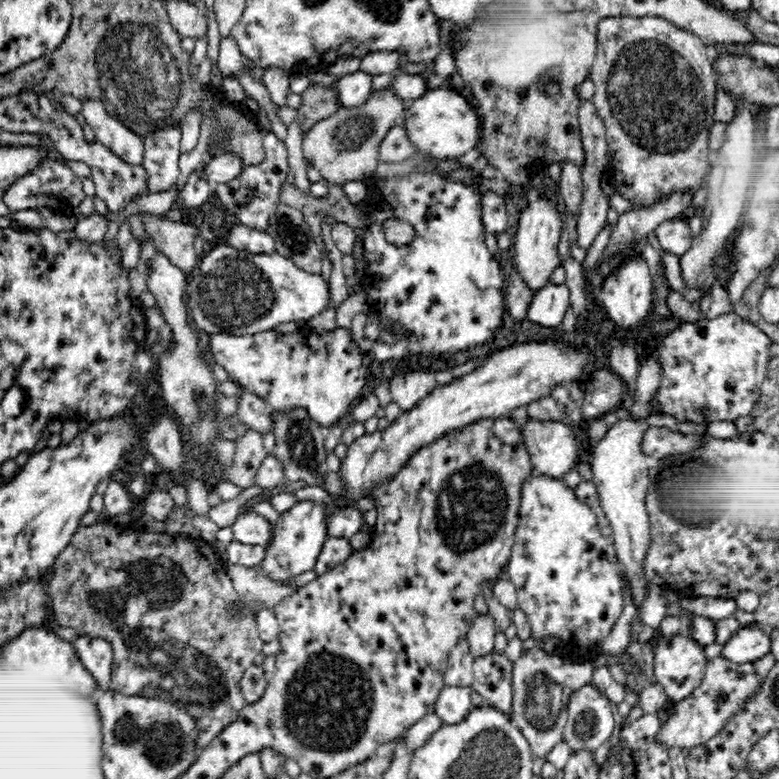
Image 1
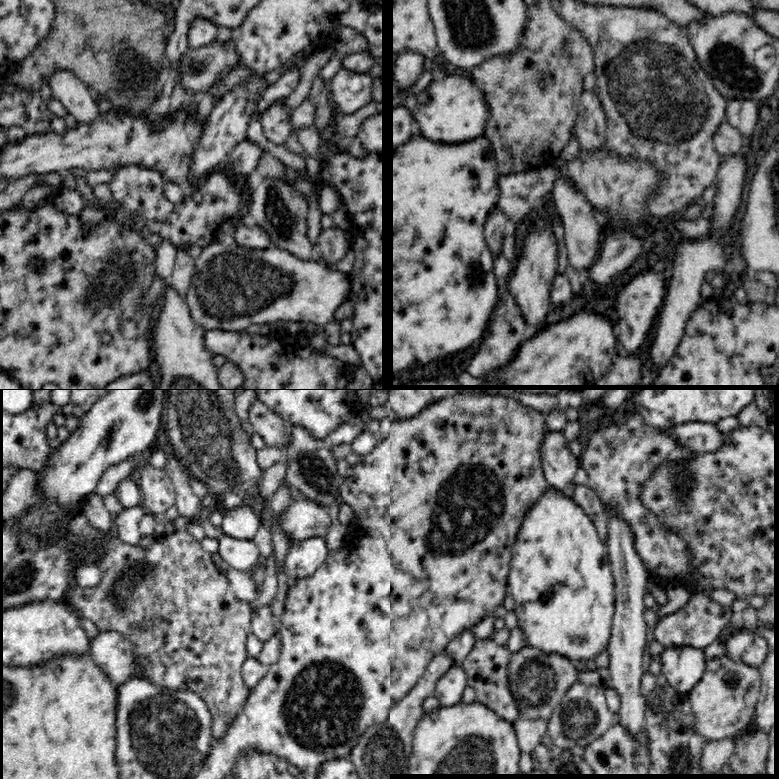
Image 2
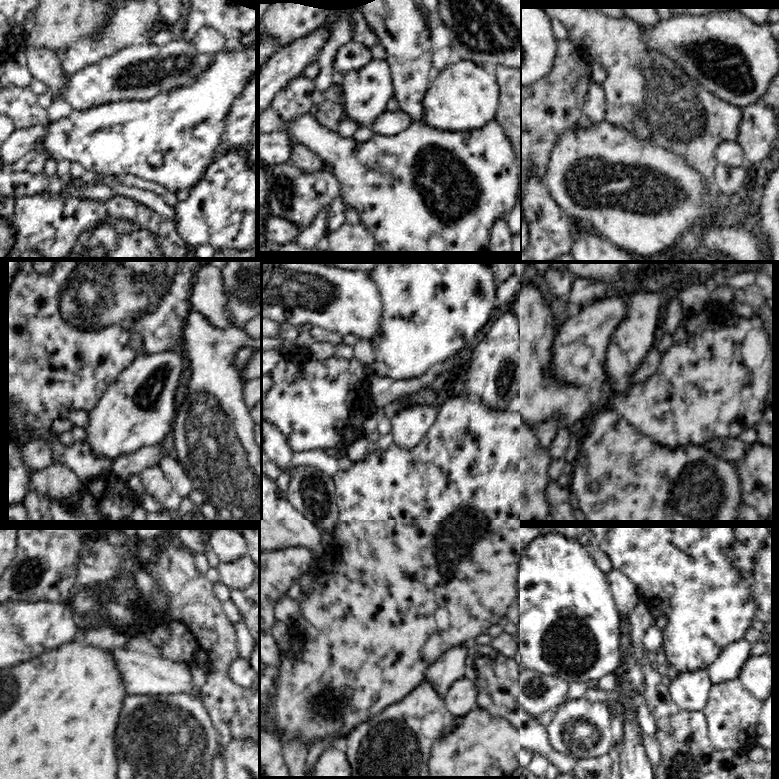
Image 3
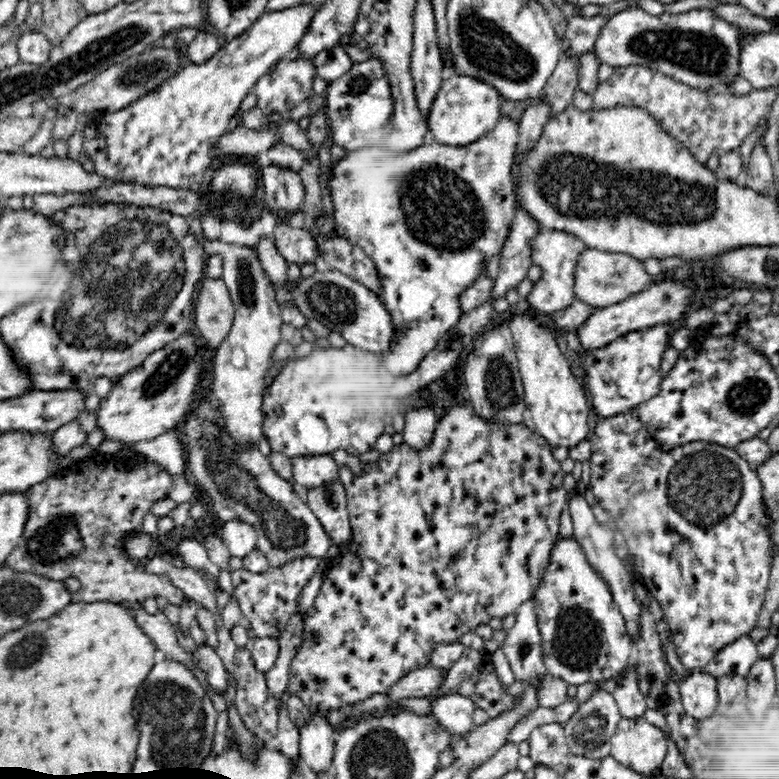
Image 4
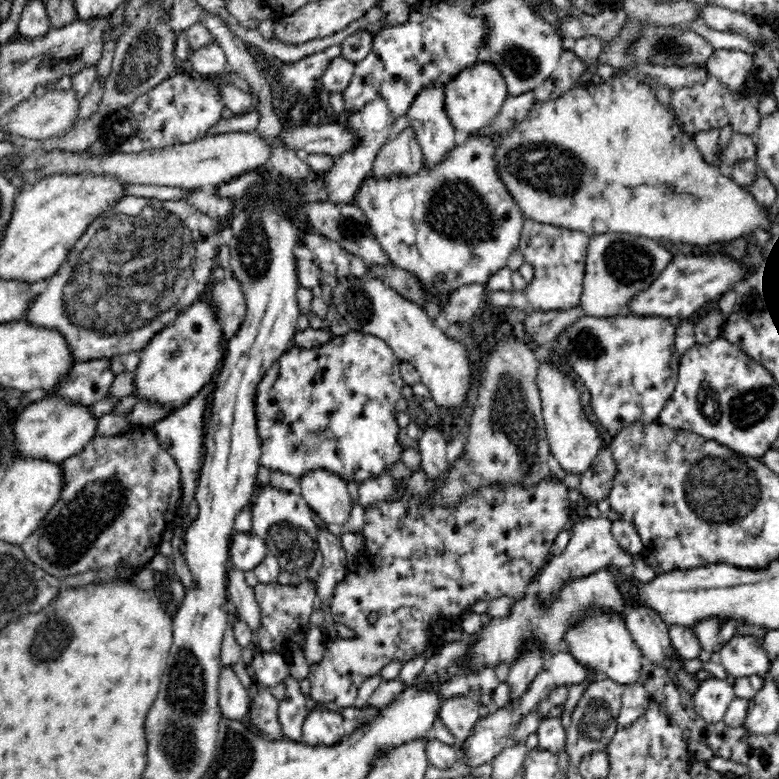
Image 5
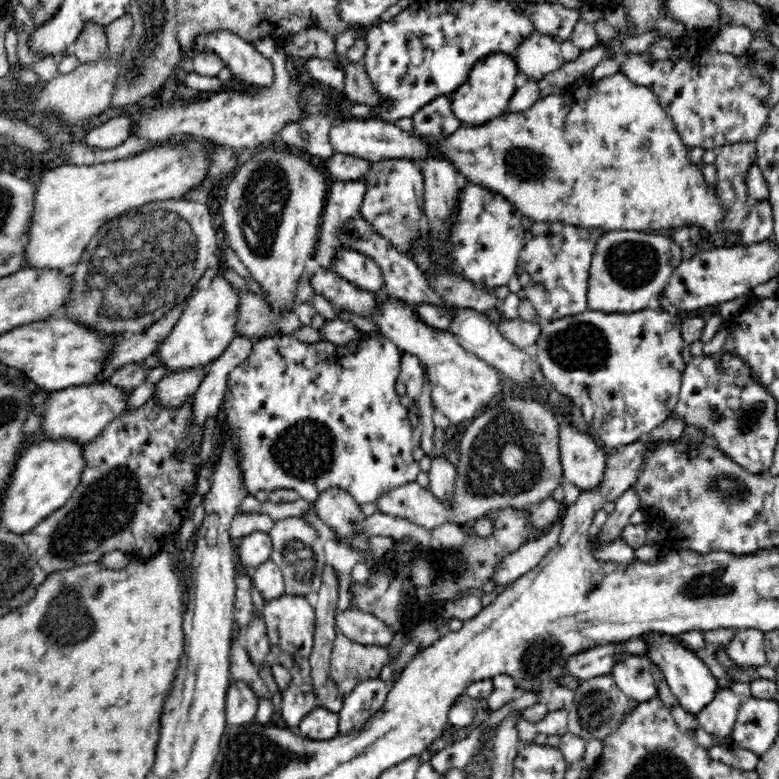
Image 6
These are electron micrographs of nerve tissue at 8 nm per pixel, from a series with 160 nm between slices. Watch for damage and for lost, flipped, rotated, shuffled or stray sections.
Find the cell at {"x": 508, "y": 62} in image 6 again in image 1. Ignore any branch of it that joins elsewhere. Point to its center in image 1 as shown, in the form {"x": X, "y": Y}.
{"x": 442, "y": 127}

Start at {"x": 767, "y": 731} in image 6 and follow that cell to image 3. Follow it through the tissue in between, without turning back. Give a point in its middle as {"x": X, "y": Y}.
{"x": 758, "y": 675}

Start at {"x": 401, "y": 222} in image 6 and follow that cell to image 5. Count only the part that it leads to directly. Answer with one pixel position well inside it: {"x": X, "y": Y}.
{"x": 403, "y": 156}

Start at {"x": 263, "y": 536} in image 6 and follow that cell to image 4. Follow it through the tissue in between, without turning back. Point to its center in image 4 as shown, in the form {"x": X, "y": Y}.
{"x": 240, "y": 538}

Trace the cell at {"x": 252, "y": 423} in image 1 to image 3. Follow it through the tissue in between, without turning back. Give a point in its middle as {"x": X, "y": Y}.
{"x": 274, "y": 443}

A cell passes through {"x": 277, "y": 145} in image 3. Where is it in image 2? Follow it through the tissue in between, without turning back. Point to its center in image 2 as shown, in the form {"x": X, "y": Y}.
{"x": 243, "y": 160}

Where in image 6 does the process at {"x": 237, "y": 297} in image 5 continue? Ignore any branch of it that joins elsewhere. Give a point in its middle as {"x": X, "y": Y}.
{"x": 254, "y": 318}

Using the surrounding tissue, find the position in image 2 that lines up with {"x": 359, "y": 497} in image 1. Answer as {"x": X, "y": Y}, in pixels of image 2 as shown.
{"x": 356, "y": 492}

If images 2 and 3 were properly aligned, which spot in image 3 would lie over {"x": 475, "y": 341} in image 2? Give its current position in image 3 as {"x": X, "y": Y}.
{"x": 475, "y": 349}

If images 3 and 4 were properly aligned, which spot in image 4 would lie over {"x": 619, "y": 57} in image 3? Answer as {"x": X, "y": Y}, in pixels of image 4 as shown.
{"x": 613, "y": 55}

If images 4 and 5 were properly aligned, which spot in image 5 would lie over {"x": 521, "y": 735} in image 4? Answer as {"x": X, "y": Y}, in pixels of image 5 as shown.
{"x": 522, "y": 727}

